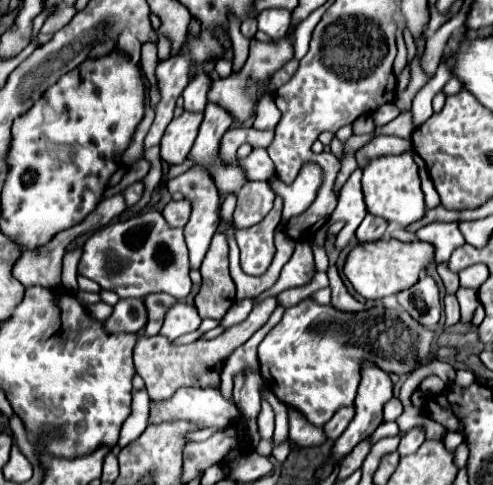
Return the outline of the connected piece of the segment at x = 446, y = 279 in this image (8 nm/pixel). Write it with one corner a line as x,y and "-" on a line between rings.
438,264
438,274
446,286
446,292
450,294
456,294
458,290
458,276
454,272
448,272
448,266
446,264

